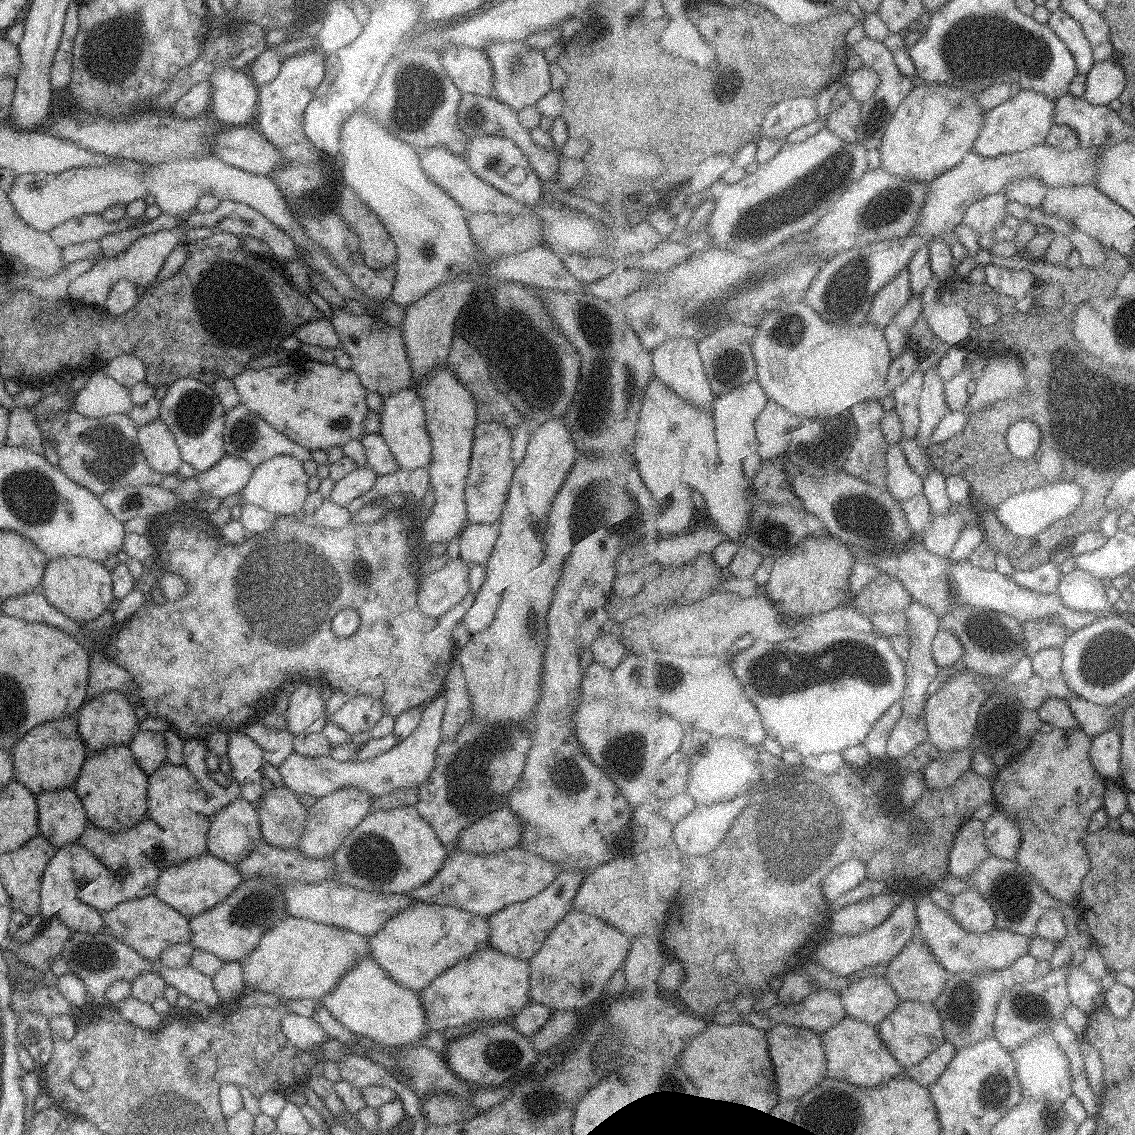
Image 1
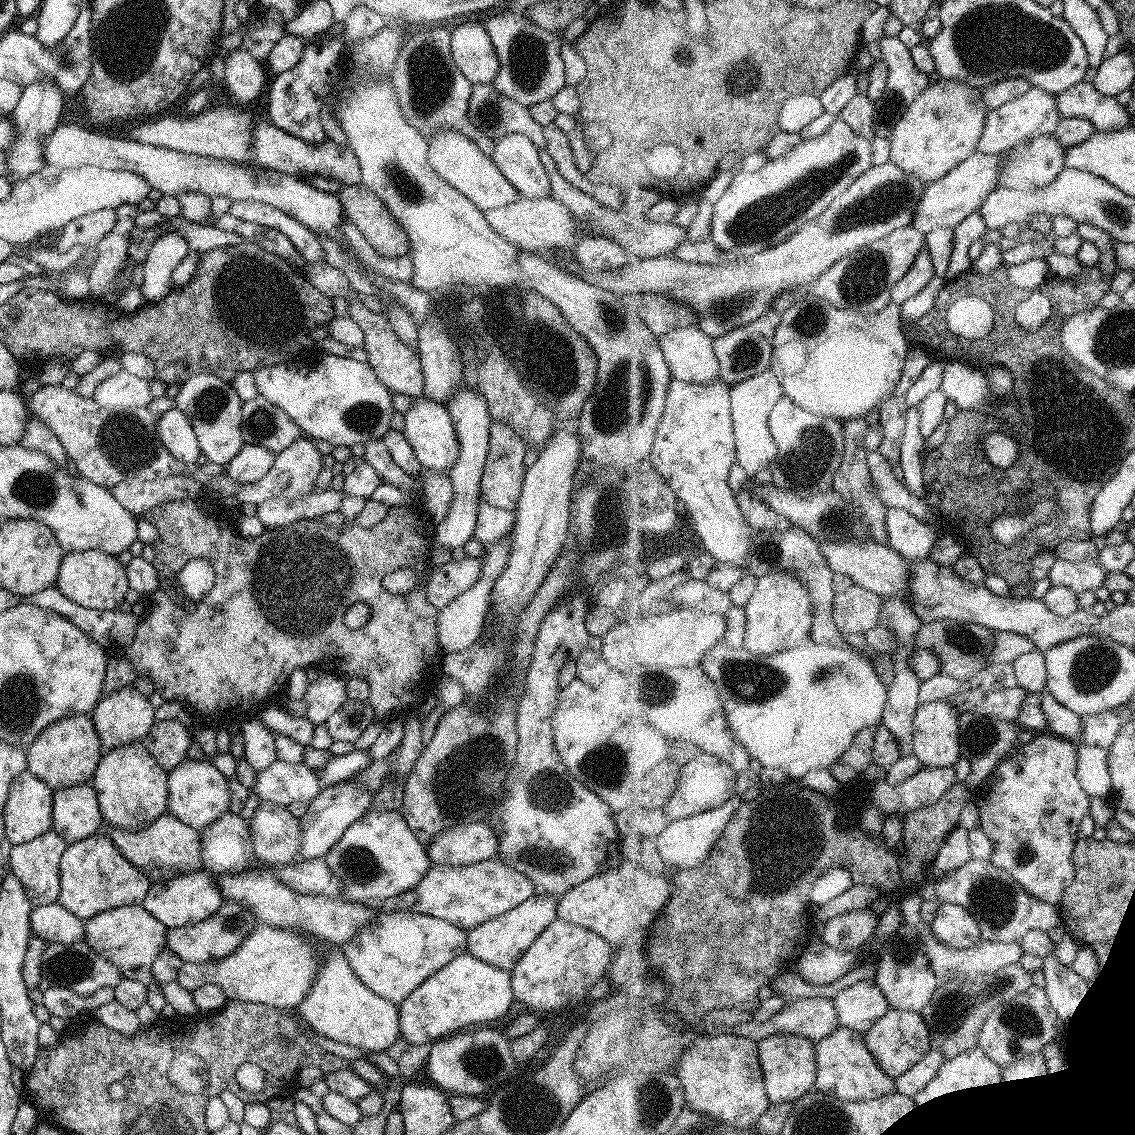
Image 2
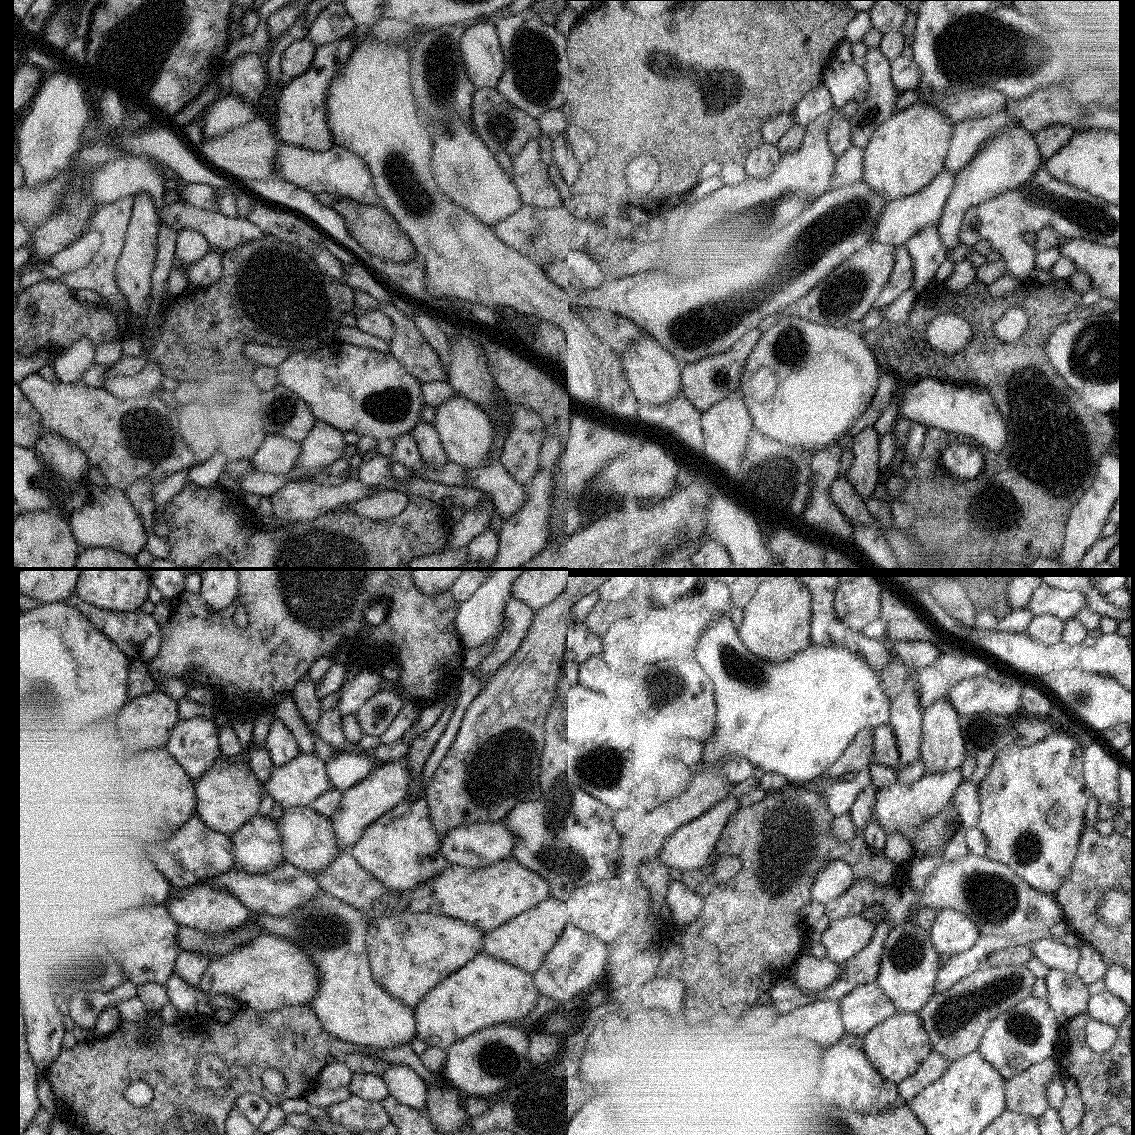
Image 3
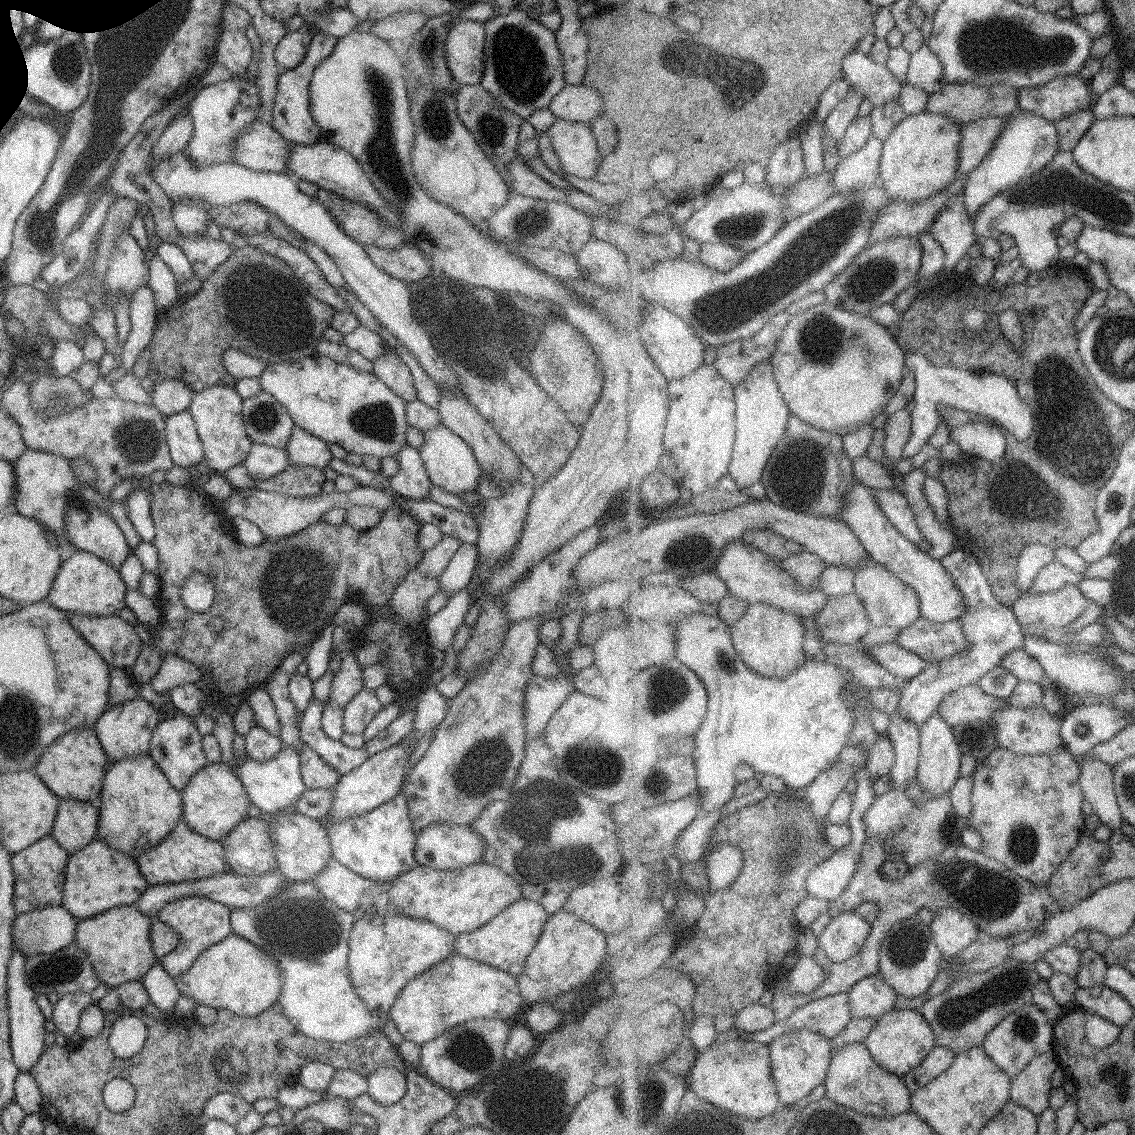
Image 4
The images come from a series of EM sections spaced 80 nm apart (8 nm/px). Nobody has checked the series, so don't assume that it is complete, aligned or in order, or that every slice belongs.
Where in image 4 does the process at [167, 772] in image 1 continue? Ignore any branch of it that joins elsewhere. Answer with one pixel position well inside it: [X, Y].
[213, 801]

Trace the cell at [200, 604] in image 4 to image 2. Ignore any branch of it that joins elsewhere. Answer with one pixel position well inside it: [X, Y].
[197, 578]

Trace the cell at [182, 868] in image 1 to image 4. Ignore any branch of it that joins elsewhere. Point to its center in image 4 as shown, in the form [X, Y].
[200, 922]

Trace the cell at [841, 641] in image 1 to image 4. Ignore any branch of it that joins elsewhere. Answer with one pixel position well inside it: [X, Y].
[793, 729]

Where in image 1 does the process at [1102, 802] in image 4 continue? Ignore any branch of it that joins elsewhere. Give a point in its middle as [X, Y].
[1107, 756]

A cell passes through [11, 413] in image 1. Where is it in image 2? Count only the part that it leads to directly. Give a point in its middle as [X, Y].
[37, 436]

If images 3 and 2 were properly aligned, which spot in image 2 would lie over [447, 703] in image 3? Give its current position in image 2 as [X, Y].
[423, 708]

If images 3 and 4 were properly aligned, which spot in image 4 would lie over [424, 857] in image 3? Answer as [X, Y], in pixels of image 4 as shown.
[402, 858]

